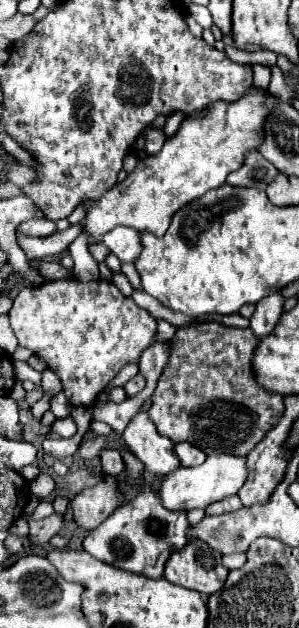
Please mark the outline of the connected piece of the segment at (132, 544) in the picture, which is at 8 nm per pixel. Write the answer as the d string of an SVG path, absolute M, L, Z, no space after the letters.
M144 486L136 498L120 506L98 528L88 532L84 538L84 550L116 568L130 570L148 578L162 578L164 564L172 550L176 550L180 542L188 542L188 528L190 524L184 512L168 512L160 504L160 498L148 486Z

